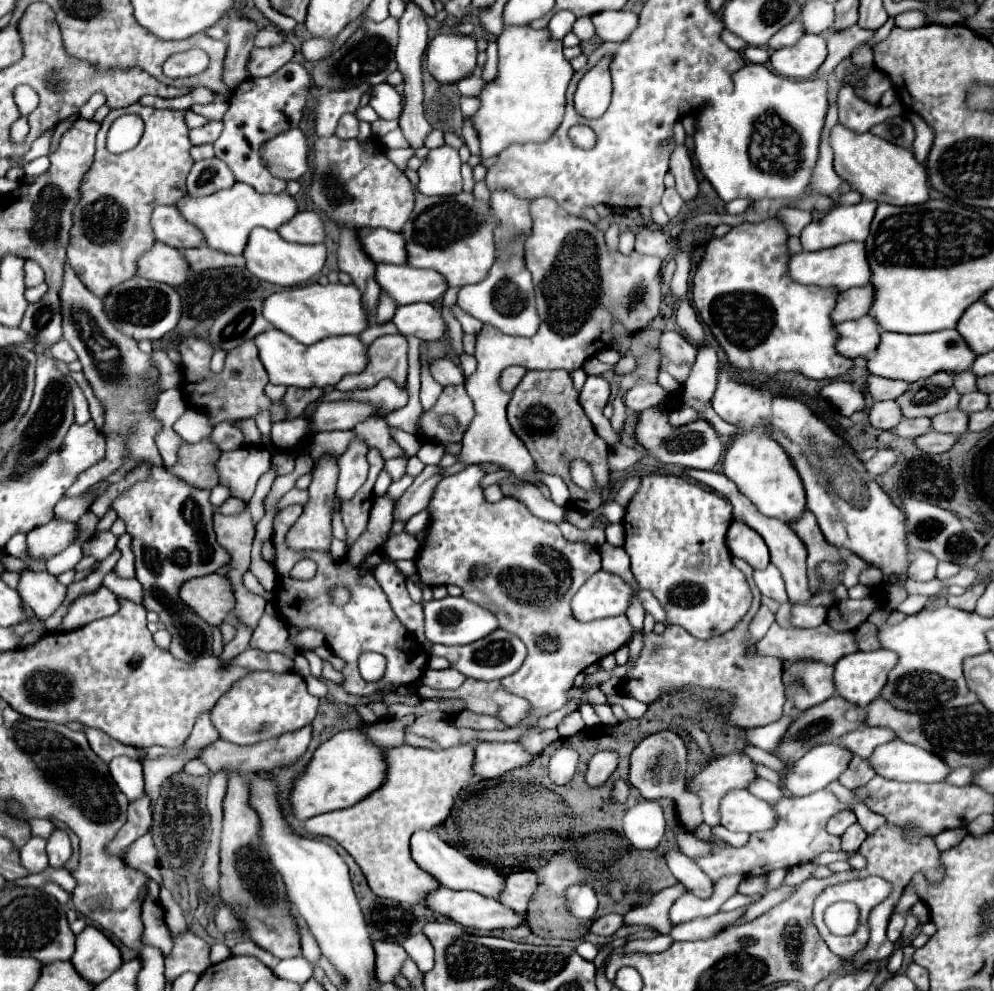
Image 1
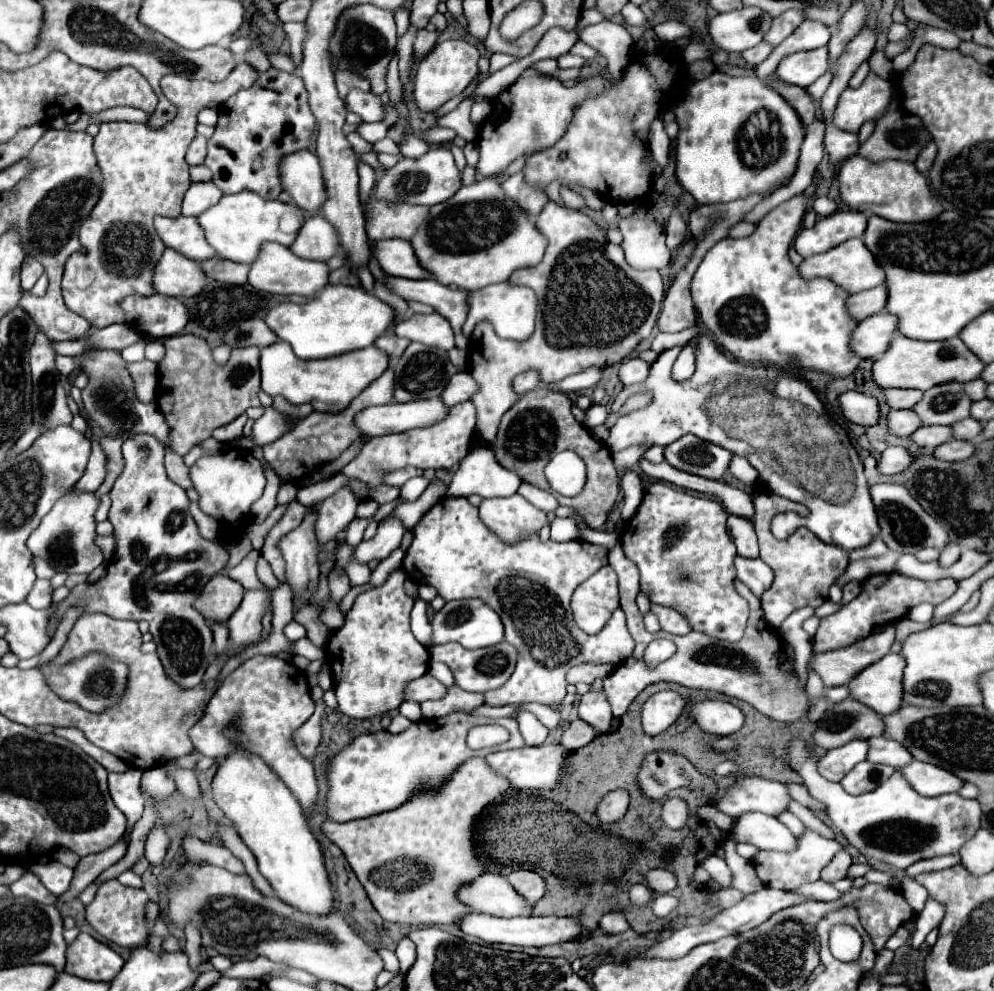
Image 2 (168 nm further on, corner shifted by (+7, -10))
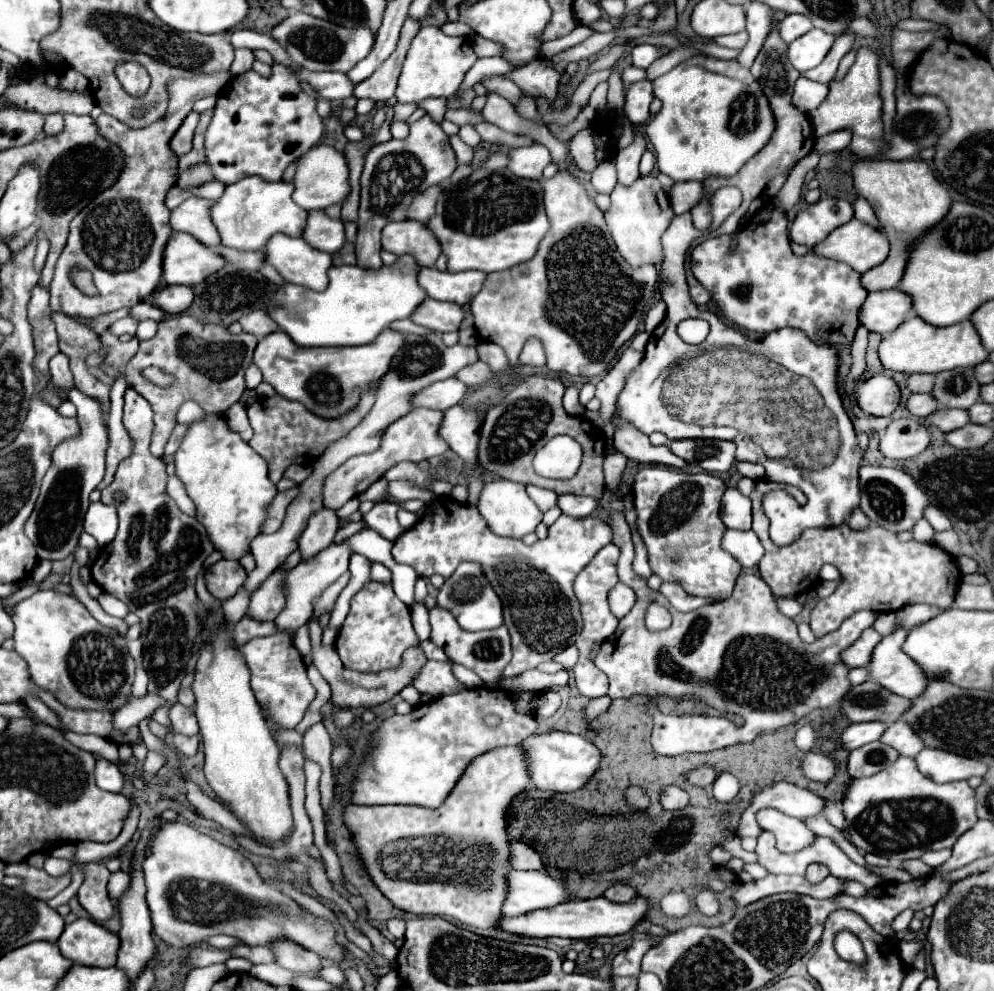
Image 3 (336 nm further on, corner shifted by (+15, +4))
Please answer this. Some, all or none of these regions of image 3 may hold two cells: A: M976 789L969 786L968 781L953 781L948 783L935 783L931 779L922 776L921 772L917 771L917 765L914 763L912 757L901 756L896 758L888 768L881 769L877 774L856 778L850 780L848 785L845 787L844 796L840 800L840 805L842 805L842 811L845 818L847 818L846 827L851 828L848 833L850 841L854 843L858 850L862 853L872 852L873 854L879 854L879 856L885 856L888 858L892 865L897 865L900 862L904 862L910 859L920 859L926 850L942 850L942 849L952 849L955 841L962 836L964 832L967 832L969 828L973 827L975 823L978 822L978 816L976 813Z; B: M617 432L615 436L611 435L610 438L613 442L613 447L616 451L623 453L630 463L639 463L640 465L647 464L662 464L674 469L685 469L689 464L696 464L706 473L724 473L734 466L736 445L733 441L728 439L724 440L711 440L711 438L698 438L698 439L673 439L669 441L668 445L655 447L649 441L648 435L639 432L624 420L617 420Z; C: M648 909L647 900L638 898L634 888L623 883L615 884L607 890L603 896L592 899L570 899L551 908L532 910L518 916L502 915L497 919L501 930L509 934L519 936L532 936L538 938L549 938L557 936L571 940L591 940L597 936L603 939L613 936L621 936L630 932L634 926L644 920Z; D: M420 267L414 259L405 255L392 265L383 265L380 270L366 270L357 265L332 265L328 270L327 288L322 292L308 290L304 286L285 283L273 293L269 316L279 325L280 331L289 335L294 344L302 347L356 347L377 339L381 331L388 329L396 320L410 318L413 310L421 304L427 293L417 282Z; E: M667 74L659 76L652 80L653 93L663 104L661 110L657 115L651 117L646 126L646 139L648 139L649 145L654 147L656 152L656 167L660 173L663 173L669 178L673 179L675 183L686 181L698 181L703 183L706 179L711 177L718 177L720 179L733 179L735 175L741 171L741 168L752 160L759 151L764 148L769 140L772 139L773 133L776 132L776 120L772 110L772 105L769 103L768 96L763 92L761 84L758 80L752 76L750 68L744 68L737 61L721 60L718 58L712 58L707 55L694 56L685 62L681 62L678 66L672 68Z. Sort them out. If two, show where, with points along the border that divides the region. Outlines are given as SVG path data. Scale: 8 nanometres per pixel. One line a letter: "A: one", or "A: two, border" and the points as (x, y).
A: one
B: two, border (668, 445), (676, 455), (688, 464)
C: two, border (602, 896), (615, 903), (626, 903), (636, 896)
D: one
E: one

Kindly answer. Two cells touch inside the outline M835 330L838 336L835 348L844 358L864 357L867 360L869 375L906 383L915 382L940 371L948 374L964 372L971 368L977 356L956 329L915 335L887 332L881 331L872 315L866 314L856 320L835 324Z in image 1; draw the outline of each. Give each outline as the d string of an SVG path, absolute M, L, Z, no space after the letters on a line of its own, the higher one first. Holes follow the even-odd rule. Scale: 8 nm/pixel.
M866 314L856 320L835 324L837 341L835 348L844 358L866 358L876 351L881 337L881 328Z
M956 329L915 335L881 331L876 351L867 356L866 360L869 375L912 383L940 371L956 374L969 370L976 356L977 353L966 345Z

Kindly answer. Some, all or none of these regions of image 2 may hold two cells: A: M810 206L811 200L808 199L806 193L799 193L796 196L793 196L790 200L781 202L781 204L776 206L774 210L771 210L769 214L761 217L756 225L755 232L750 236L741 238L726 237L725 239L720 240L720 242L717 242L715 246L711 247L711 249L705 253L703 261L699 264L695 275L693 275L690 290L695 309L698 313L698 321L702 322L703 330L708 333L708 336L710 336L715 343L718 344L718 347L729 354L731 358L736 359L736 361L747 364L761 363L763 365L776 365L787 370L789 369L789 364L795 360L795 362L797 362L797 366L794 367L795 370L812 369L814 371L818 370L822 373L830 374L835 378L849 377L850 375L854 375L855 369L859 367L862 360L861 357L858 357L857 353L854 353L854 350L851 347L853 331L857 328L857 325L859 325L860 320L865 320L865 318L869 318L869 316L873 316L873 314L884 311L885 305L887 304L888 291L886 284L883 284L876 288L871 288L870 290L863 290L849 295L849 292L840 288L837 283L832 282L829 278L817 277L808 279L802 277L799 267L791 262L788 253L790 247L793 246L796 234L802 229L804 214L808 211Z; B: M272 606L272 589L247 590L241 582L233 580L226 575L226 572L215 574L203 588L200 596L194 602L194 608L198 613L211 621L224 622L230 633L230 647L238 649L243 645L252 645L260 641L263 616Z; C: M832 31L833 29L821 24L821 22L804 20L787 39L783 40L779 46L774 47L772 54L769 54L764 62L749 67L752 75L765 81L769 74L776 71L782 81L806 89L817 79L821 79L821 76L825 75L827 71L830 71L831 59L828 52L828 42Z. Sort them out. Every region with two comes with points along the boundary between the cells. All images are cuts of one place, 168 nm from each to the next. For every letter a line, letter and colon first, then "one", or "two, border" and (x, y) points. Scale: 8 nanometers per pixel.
A: two, border (850, 295), (847, 299), (848, 311), (854, 318), (859, 320)
B: two, border (245, 591), (236, 610), (226, 622)
C: two, border (827, 46), (823, 45), (812, 49), (795, 51), (789, 54), (776, 67), (776, 70)

